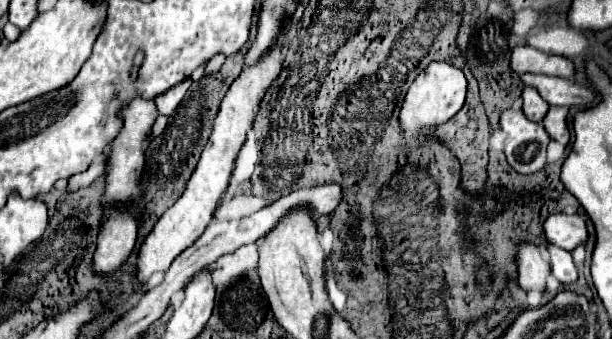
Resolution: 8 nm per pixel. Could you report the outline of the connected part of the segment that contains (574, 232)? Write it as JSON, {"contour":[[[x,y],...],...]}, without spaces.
{"contour":[[[554,213],[544,221],[544,235],[550,243],[572,251],[576,245],[584,243],[588,237],[586,221],[580,215]]]}

